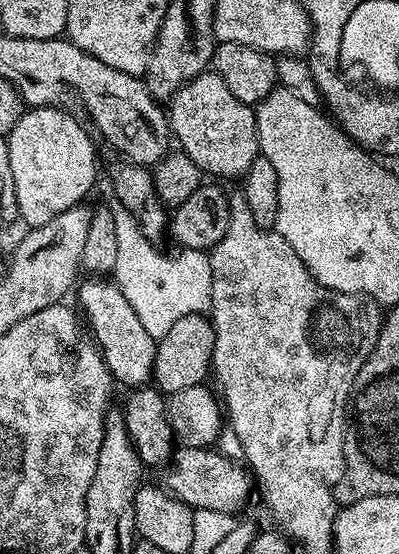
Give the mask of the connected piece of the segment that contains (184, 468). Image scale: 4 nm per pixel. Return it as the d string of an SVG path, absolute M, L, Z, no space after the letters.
M179 447L166 464L167 476L161 483L192 509L221 511L226 515L239 513L246 505L251 491L253 495L253 479L246 466L238 467L235 462L234 458L206 447Z

